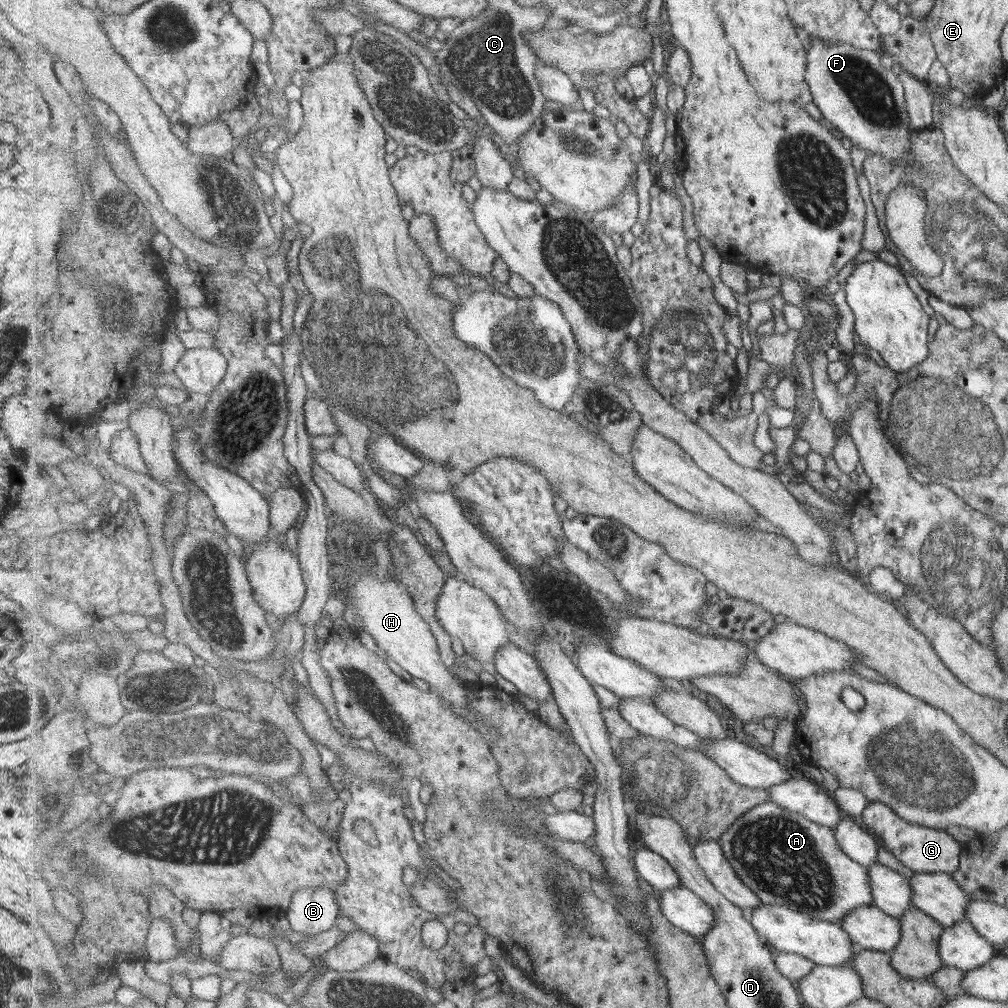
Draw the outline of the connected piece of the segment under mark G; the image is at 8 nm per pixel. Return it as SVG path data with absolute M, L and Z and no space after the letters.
M870 801L864 810L862 822L877 838L881 847L887 848L901 865L915 873L952 873L957 870L959 844L945 830L925 828L917 823L909 823L881 801Z

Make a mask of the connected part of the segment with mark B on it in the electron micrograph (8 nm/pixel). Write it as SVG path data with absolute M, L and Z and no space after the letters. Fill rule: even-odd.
M303 888L293 896L286 918L293 931L321 934L335 928L339 909L336 892L331 888Z

